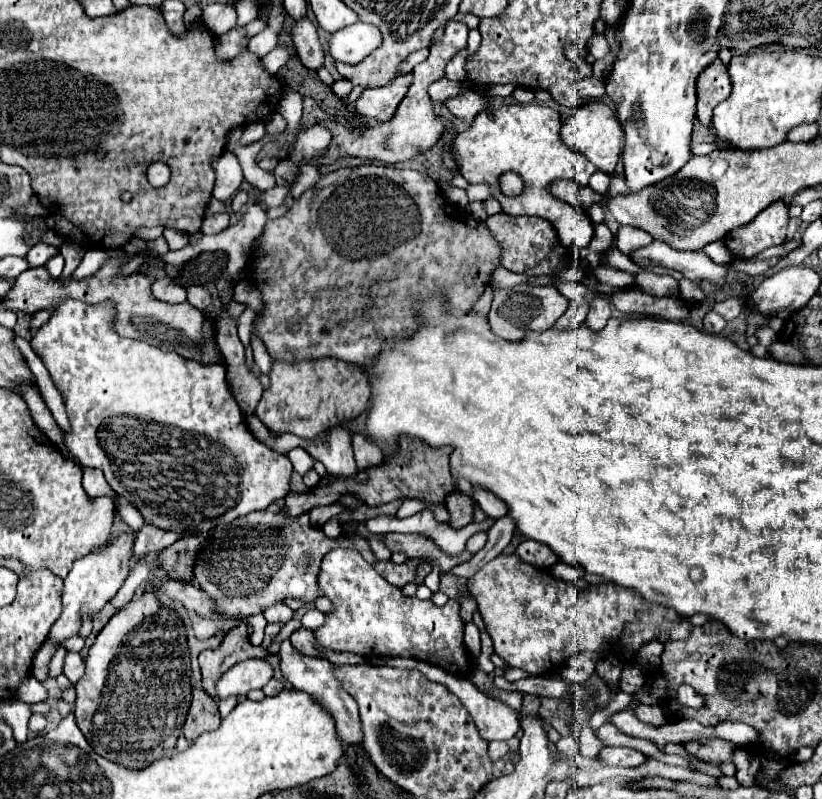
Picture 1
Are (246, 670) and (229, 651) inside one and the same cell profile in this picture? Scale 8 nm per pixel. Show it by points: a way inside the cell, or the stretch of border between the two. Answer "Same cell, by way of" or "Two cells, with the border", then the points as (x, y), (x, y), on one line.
Two cells, with the border (216, 698), (217, 683), (219, 682), (219, 679), (229, 669), (231, 669), (231, 667), (234, 667), (237, 663), (240, 663), (245, 659), (265, 658)

